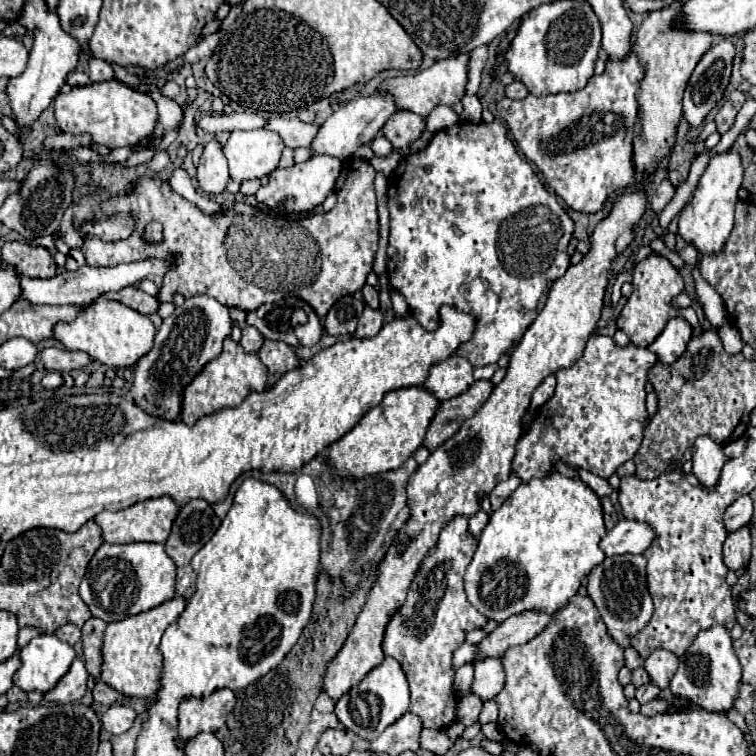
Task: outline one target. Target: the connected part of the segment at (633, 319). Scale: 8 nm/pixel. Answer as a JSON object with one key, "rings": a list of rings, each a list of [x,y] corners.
{"rings":[[[651,255],[643,261],[639,261],[633,269],[633,293],[631,297],[627,299],[625,307],[621,309],[619,317],[617,317],[617,327],[621,331],[625,331],[631,339],[633,345],[637,347],[647,347],[655,341],[655,337],[665,329],[667,321],[673,317],[673,315],[681,315],[685,317],[691,325],[699,325],[699,319],[695,315],[693,309],[675,309],[671,305],[671,299],[683,291],[683,277],[679,275],[679,271],[671,265],[669,259],[661,257],[661,255]]]}

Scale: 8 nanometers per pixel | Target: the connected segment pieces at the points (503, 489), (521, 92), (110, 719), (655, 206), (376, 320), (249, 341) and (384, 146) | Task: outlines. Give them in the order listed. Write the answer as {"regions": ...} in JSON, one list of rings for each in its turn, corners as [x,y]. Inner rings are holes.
{"regions":[[[[511,475],[507,481],[503,481],[503,483],[499,483],[495,489],[493,489],[493,493],[489,495],[489,501],[491,501],[491,509],[493,511],[497,511],[499,507],[501,507],[501,503],[519,487],[519,483],[521,483],[521,479],[517,479],[517,475]]],[[[515,81],[515,83],[507,85],[505,95],[507,95],[509,99],[523,99],[523,97],[529,95],[529,91],[527,91],[527,87],[525,87],[521,81]]],[[[115,703],[115,705],[111,705],[111,707],[103,713],[101,721],[103,721],[103,727],[105,727],[109,733],[121,735],[121,733],[125,733],[125,731],[133,725],[133,721],[135,721],[135,711],[133,711],[131,707],[127,707],[127,705]]],[[[663,179],[663,181],[661,181],[661,185],[657,187],[657,191],[655,191],[653,199],[651,199],[651,209],[653,209],[655,213],[661,213],[661,211],[663,211],[663,207],[671,201],[673,193],[675,193],[675,187],[671,185],[671,181],[669,181],[669,179]]],[[[365,307],[359,323],[357,323],[357,329],[355,329],[355,337],[373,337],[379,333],[379,329],[383,327],[383,315],[381,311],[373,311],[371,307]]],[[[245,333],[241,337],[241,347],[243,347],[245,353],[255,353],[261,343],[263,343],[263,335],[261,333],[249,333],[249,335]]],[[[377,137],[377,139],[371,143],[371,149],[375,151],[377,157],[389,157],[391,151],[393,151],[393,145],[391,145],[385,137]]]]}

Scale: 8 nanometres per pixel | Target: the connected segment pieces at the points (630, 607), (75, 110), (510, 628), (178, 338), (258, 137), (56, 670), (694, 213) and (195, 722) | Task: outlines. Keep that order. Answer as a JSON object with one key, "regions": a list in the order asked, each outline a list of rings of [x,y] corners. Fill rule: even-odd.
{"regions":[[[[615,555],[607,557],[601,565],[597,565],[589,573],[589,583],[587,583],[587,593],[593,599],[595,607],[599,609],[601,621],[607,627],[609,637],[621,647],[629,647],[629,639],[639,633],[651,619],[653,615],[653,601],[647,591],[647,577],[645,577],[645,557],[643,555]]],[[[117,79],[85,87],[69,87],[61,91],[53,103],[55,119],[63,133],[91,135],[93,143],[107,145],[109,149],[133,145],[151,133],[151,97]]],[[[527,611],[525,615],[509,617],[505,623],[497,625],[497,629],[491,631],[483,641],[477,643],[477,653],[471,663],[483,661],[487,657],[501,657],[509,647],[527,643],[547,627],[549,619],[551,615],[541,611]]],[[[207,295],[187,299],[183,307],[177,307],[167,319],[163,319],[163,325],[155,335],[153,349],[135,365],[133,385],[131,385],[131,397],[135,405],[153,417],[165,419],[165,421],[179,421],[185,387],[201,373],[201,369],[209,361],[213,361],[221,353],[221,345],[225,337],[229,337],[229,333],[231,333],[231,319],[229,319],[229,309],[225,305],[221,305],[217,299]]],[[[233,131],[223,145],[223,153],[229,161],[229,177],[237,183],[267,177],[275,171],[283,149],[281,137],[273,131]]],[[[43,633],[33,637],[19,649],[21,667],[13,675],[13,683],[27,691],[49,691],[69,671],[75,651],[69,643],[59,641],[55,635]]],[[[727,151],[715,155],[709,161],[709,167],[705,169],[703,177],[699,179],[693,199],[683,207],[679,215],[677,235],[685,239],[689,245],[693,245],[701,255],[715,255],[723,251],[725,241],[733,229],[733,211],[739,199],[737,191],[741,187],[741,181],[743,181],[743,167],[741,167],[739,153]]],[[[229,689],[215,691],[209,699],[185,699],[179,707],[179,735],[183,741],[197,733],[213,733],[225,725],[227,715],[235,709],[235,693]]]]}

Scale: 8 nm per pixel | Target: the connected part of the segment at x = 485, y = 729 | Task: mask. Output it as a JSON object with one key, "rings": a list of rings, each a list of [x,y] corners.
{"rings":[[[490,722],[481,726],[481,731],[485,738],[490,741],[501,741],[505,738],[505,734],[497,725],[497,723]]]}

